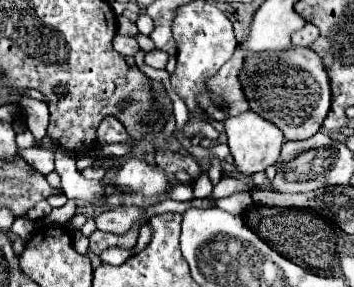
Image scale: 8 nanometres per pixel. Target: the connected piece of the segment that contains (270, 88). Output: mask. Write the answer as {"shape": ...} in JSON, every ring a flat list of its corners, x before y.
{"shape":[[292,47,292,53,282,57,248,57,240,71,240,81,250,103,250,109,260,117,276,123,286,139,308,139,320,127,332,105,332,89,326,65,312,49]]}

